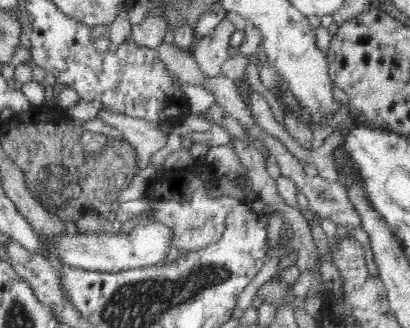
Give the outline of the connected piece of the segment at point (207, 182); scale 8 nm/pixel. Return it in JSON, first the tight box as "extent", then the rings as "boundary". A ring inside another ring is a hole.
{"extent":[116,162,240,265],"boundary":[[[205,162],[194,163],[186,169],[181,167],[170,169],[165,171],[165,176],[154,178],[145,194],[138,200],[121,203],[116,212],[116,220],[122,224],[141,214],[143,216],[141,220],[153,219],[169,227],[173,231],[173,246],[163,264],[171,265],[178,258],[181,259],[188,253],[213,245],[222,238],[226,226],[225,220],[229,212],[240,202],[231,196],[213,198],[211,190],[220,184],[219,177]]]}

